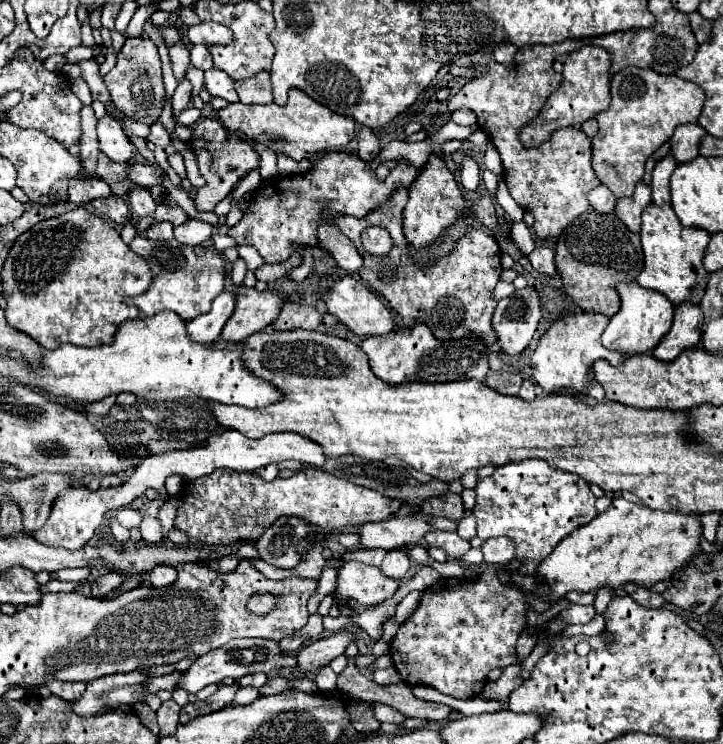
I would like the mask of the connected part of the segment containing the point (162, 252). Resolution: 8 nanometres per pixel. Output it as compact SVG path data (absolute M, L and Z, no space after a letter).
M137 235L129 247L139 253L141 257L147 259L149 267L159 267L155 269L155 281L153 285L139 297L127 297L127 305L135 305L141 309L145 315L155 315L159 311L175 311L181 319L191 321L197 315L203 315L211 309L213 299L219 295L219 291L225 289L225 261L217 251L211 251L207 247L191 247L191 245L181 245L177 239L171 241L151 241L143 235Z

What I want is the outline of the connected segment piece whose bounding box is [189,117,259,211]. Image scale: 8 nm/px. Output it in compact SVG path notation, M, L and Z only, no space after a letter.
M201 117L197 123L191 125L191 131L193 137L189 141L189 149L195 155L201 177L205 177L207 181L207 187L197 191L195 203L199 211L213 211L215 205L225 199L249 171L259 167L259 155L245 139L235 133L227 133L227 129L213 117Z

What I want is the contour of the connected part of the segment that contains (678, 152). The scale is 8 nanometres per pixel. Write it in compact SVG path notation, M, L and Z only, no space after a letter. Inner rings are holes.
M697 123L679 125L671 137L671 155L677 163L687 163L699 155L699 143L705 137L705 129Z

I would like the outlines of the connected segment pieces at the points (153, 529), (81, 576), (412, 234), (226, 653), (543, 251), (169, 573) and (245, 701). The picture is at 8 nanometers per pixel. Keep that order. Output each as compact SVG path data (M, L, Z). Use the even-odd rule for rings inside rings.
M143 515L141 535L143 535L143 541L147 541L147 543L159 543L159 541L163 539L161 521L159 521L157 517L147 517L147 515Z
M83 567L83 569L63 569L63 571L55 571L53 577L61 579L61 581L85 581L91 575L91 569Z
M433 153L409 189L409 199L403 209L403 233L413 247L427 247L441 235L447 225L457 219L463 209L465 201L457 187L457 181L453 179L453 173L447 169L443 157Z
M231 639L227 645L193 661L193 665L181 677L179 687L183 687L187 693L197 693L199 689L203 689L211 683L219 685L225 677L239 679L239 677L251 675L251 673L273 673L275 669L294 668L296 665L295 657L281 651L277 641L271 641L271 639Z
M537 247L531 255L529 255L529 261L533 265L535 271L539 273L555 273L555 251L553 249L547 249L547 247Z
M157 565L151 569L151 585L153 587L167 587L177 579L177 569L173 565Z
M241 687L235 695L235 705L251 705L259 697L259 691L255 687Z

